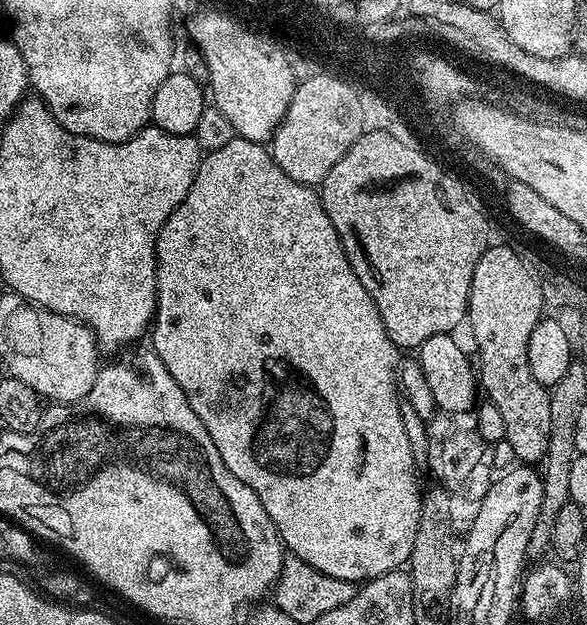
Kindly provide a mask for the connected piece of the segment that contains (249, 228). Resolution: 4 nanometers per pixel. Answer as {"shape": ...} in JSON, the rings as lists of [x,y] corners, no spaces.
{"shape":[[[229,136],[227,139],[223,139],[223,143],[219,143],[213,150],[196,154],[191,171],[187,175],[187,183],[183,187],[183,195],[179,195],[175,207],[171,207],[171,211],[163,219],[163,223],[159,223],[159,227],[155,231],[155,239],[153,240],[153,286],[157,296],[157,312],[151,332],[152,356],[163,367],[163,371],[167,371],[167,375],[171,375],[175,387],[179,387],[179,395],[183,399],[191,419],[195,419],[199,431],[203,431],[203,439],[207,439],[207,443],[211,443],[211,451],[215,451],[215,459],[219,459],[219,463],[223,463],[223,471],[227,471],[227,475],[231,475],[231,479],[239,479],[239,483],[243,483],[243,487],[247,487],[251,499],[255,499],[259,511],[263,511],[263,519],[267,519],[269,530],[272,531],[274,538],[280,544],[286,545],[289,552],[301,558],[302,561],[308,561],[318,570],[334,577],[364,579],[384,569],[400,566],[408,558],[411,547],[415,543],[415,527],[417,526],[419,510],[417,510],[417,485],[413,482],[414,466],[411,464],[409,443],[404,435],[403,423],[400,421],[399,390],[395,379],[395,367],[393,366],[395,346],[387,339],[387,335],[379,323],[379,315],[375,315],[375,307],[371,307],[371,299],[367,299],[363,287],[359,287],[359,279],[355,279],[351,267],[346,263],[343,251],[331,231],[331,223],[327,223],[327,215],[323,215],[323,211],[319,211],[319,203],[314,190],[308,185],[295,183],[295,179],[287,179],[287,175],[283,175],[283,171],[279,171],[272,152],[266,146],[243,143],[243,139],[238,137]]]}

